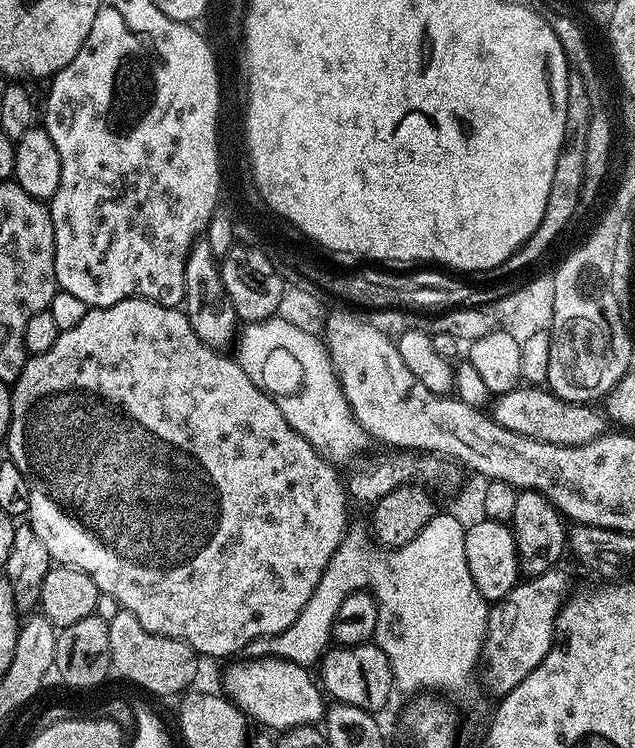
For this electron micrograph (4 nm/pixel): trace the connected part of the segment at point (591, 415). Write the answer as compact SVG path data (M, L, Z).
M517 386L499 393L490 404L490 415L498 426L506 426L506 430L514 430L538 442L567 448L589 444L605 435L606 416L601 409L600 412L591 403L571 404L568 400L560 400L544 386Z

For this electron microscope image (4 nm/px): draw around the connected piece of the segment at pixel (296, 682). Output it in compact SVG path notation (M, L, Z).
M279 658L263 659L238 665L228 680L227 695L239 705L244 704L254 717L270 728L304 730L316 723L319 725L325 719L326 700L313 673L311 676L308 673L311 671L303 664L291 664Z

